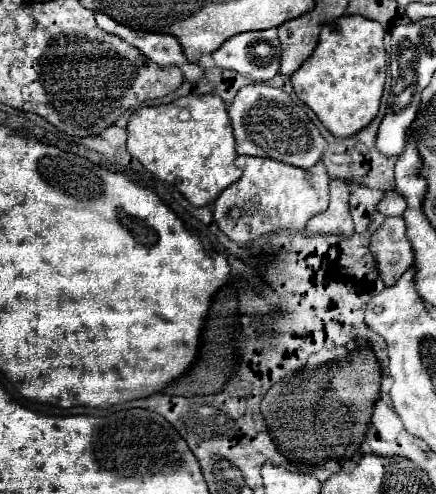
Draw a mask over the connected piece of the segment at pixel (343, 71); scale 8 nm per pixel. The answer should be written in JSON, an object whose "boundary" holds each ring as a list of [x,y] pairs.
{"boundary":[[[342,16],[322,28],[314,54],[290,76],[296,96],[316,112],[324,128],[336,138],[348,138],[360,132],[380,110],[386,82],[384,34],[380,22]]]}

